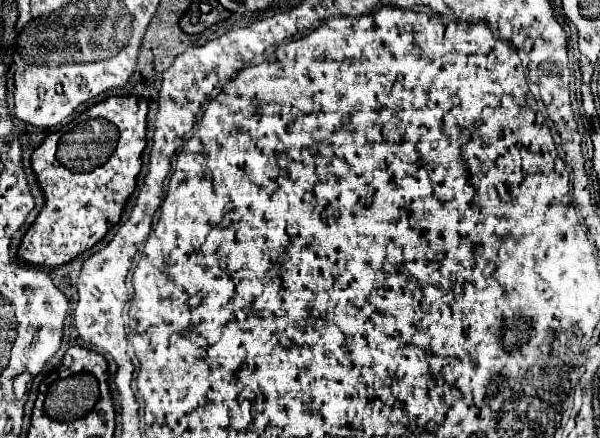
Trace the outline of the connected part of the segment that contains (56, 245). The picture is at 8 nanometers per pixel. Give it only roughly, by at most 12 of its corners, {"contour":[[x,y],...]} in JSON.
{"contour":[[109,97],[121,141],[93,173],[57,161],[61,131],[33,151],[45,207],[19,259],[59,267],[119,223],[137,185],[149,101]]}

